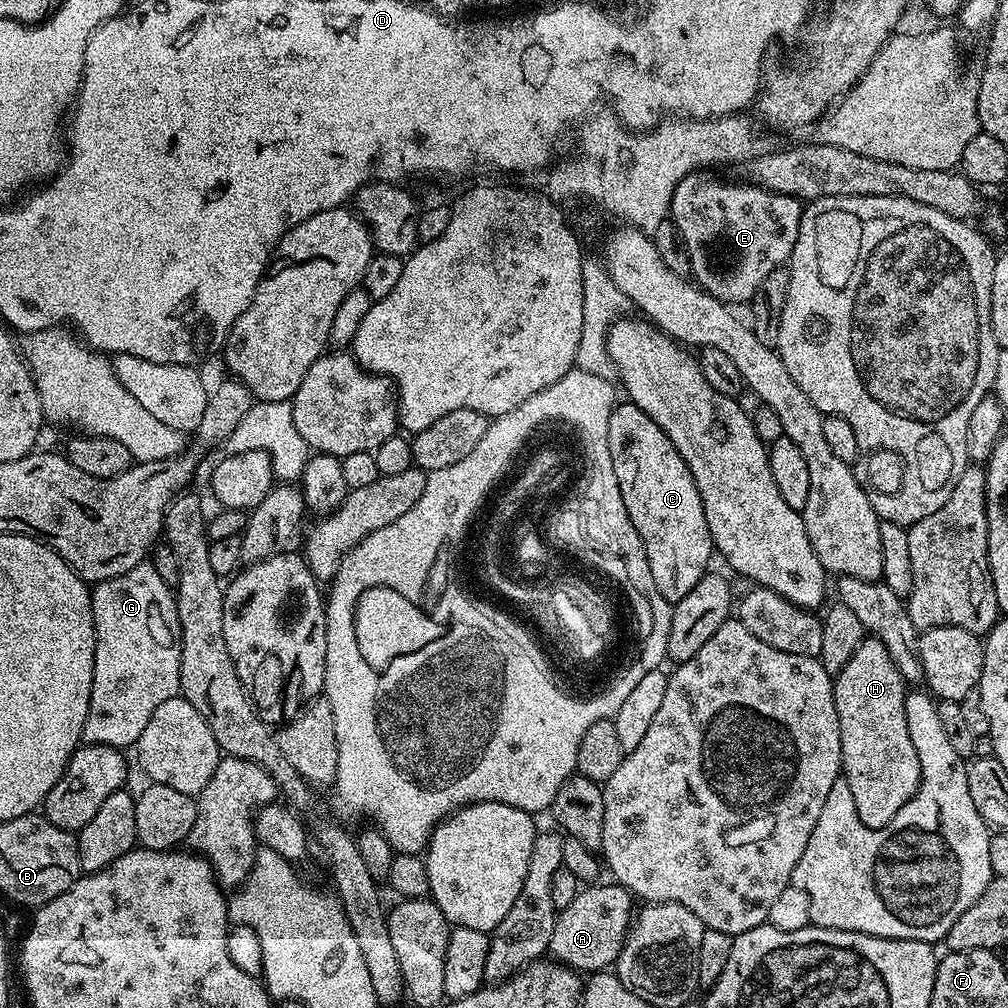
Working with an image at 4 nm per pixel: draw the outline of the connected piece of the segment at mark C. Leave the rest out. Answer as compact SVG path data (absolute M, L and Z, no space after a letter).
M620 402L610 414L608 424L608 445L610 458L614 462L614 475L618 478L618 490L622 490L622 502L626 502L626 514L630 514L630 522L634 522L634 530L644 543L646 558L650 562L650 574L654 578L654 586L662 598L673 602L686 598L694 586L709 571L714 545L712 535L706 526L706 514L702 506L702 498L698 494L698 486L674 442L642 411L637 404Z

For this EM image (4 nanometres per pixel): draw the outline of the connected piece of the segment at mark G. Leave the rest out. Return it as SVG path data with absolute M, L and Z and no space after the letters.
M145 562L118 574L118 578L101 580L91 589L92 617L96 649L90 710L86 718L84 744L101 744L128 750L139 740L146 722L154 718L154 710L180 691L180 623L176 609L176 594L169 581L162 578L155 563Z

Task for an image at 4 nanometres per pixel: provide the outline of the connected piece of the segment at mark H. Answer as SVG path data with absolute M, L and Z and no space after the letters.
M865 638L854 650L854 658L835 676L832 685L834 702L838 710L840 723L840 741L842 742L842 778L848 783L848 792L854 794L854 810L867 828L881 828L910 802L910 798L920 785L920 763L918 750L910 742L910 730L906 722L906 682L894 666L886 646L880 639Z

